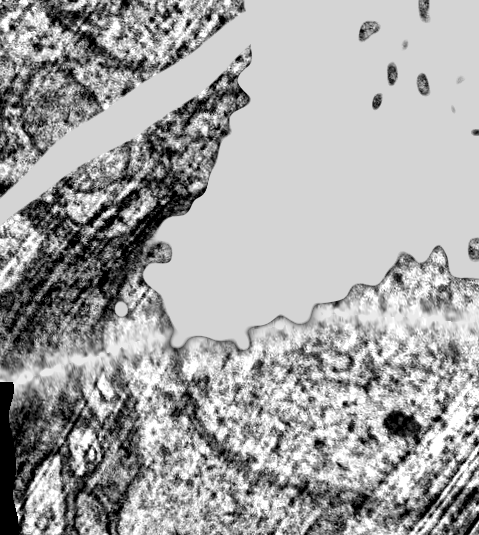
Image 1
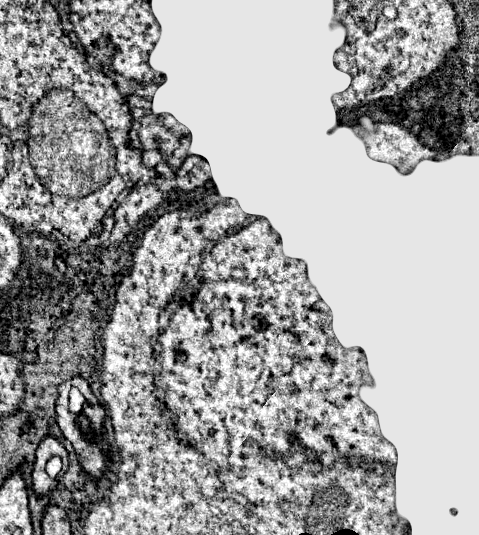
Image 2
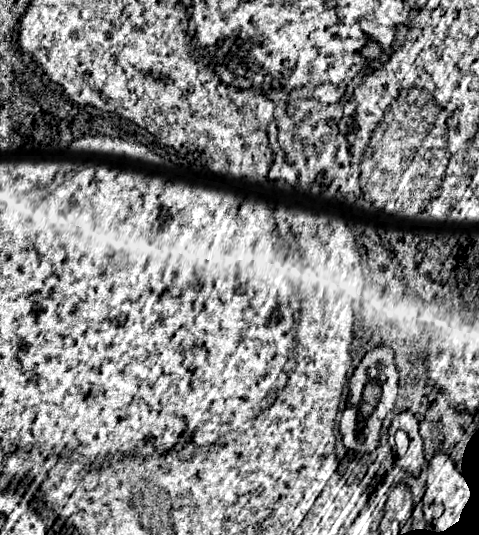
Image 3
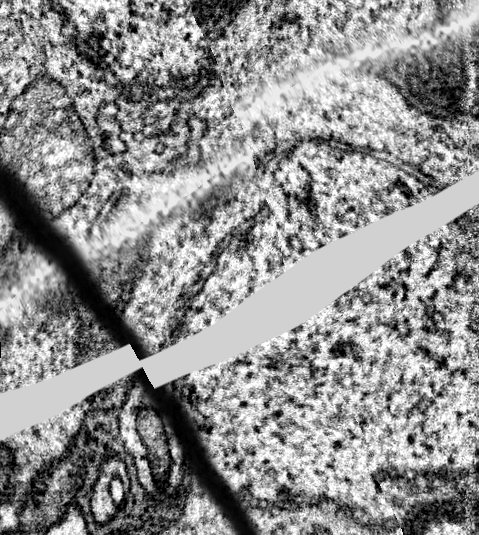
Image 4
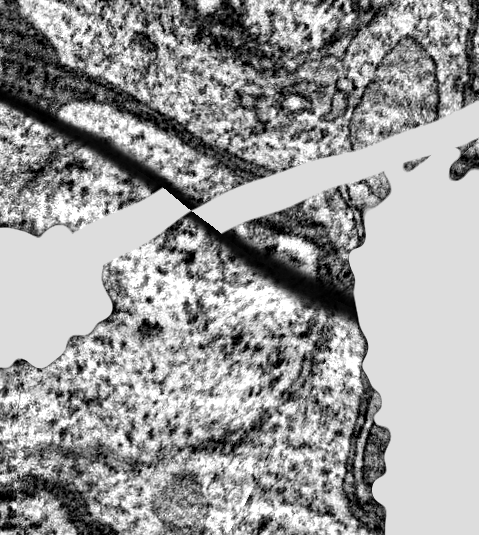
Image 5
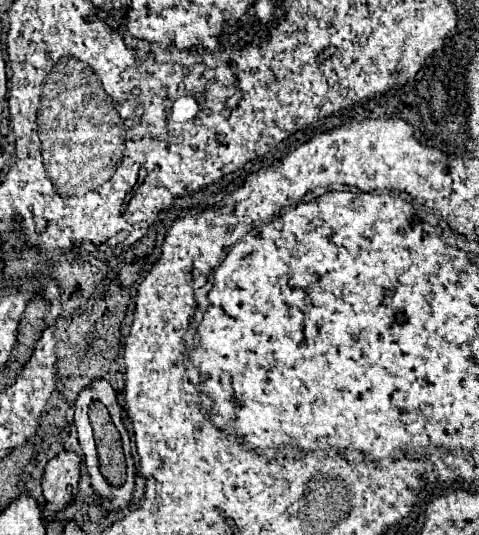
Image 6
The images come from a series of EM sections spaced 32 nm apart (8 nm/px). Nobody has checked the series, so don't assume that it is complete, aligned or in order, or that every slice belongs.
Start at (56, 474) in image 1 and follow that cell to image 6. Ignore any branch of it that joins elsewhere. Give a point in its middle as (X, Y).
(18, 531)

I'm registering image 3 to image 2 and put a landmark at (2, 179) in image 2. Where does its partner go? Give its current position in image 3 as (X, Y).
(472, 191)

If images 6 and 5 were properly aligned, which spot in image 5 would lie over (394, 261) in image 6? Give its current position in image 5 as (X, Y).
(98, 206)

